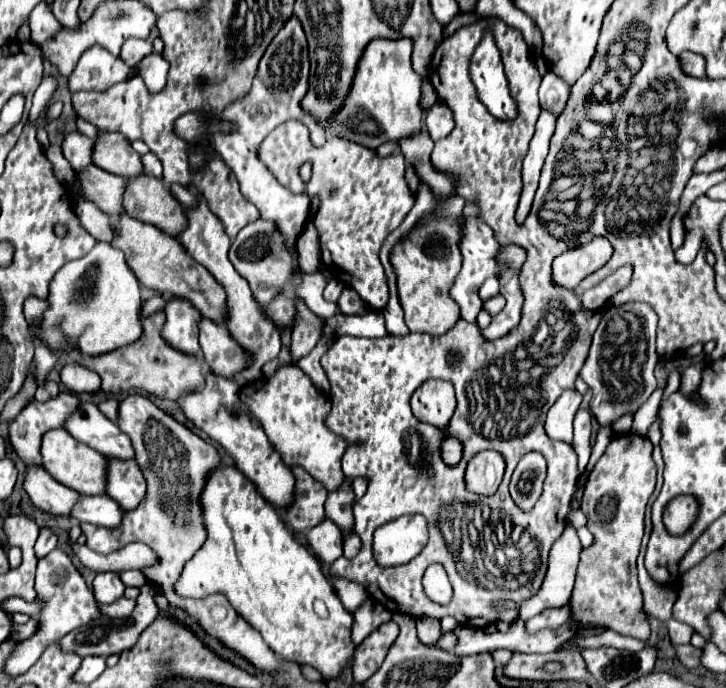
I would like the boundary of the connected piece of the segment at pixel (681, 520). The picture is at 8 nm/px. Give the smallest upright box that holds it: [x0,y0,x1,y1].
[663,497,695,533]

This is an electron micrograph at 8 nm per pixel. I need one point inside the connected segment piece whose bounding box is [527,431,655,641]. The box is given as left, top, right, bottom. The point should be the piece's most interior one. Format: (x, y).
(606, 592)

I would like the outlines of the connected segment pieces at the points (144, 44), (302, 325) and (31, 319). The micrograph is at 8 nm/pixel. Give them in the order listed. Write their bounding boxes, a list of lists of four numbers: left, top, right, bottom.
[[119,37,153,67],[291,301,321,365],[23,295,49,327]]

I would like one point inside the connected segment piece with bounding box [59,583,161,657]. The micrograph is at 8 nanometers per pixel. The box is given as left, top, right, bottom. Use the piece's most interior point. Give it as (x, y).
(105, 637)

